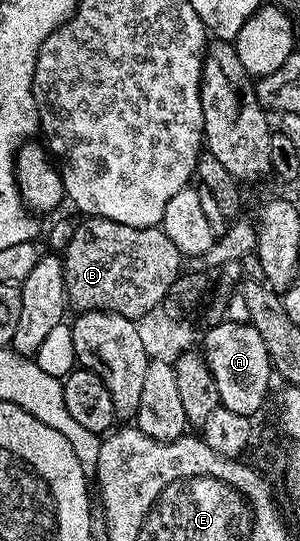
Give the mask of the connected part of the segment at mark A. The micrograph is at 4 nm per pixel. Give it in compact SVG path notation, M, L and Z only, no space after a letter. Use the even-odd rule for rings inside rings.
M223 320L207 327L202 353L214 380L218 384L220 405L238 412L238 416L252 418L264 406L268 398L268 381L274 378L272 361L261 336L248 322Z

